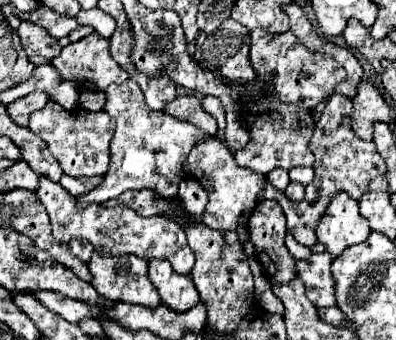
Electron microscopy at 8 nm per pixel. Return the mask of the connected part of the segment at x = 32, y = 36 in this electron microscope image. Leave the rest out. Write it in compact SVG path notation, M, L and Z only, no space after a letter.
M29 20L21 22L21 26L17 28L17 36L23 44L23 50L25 50L27 58L35 66L49 64L61 52L59 42L53 36L49 36L41 26L37 26Z

